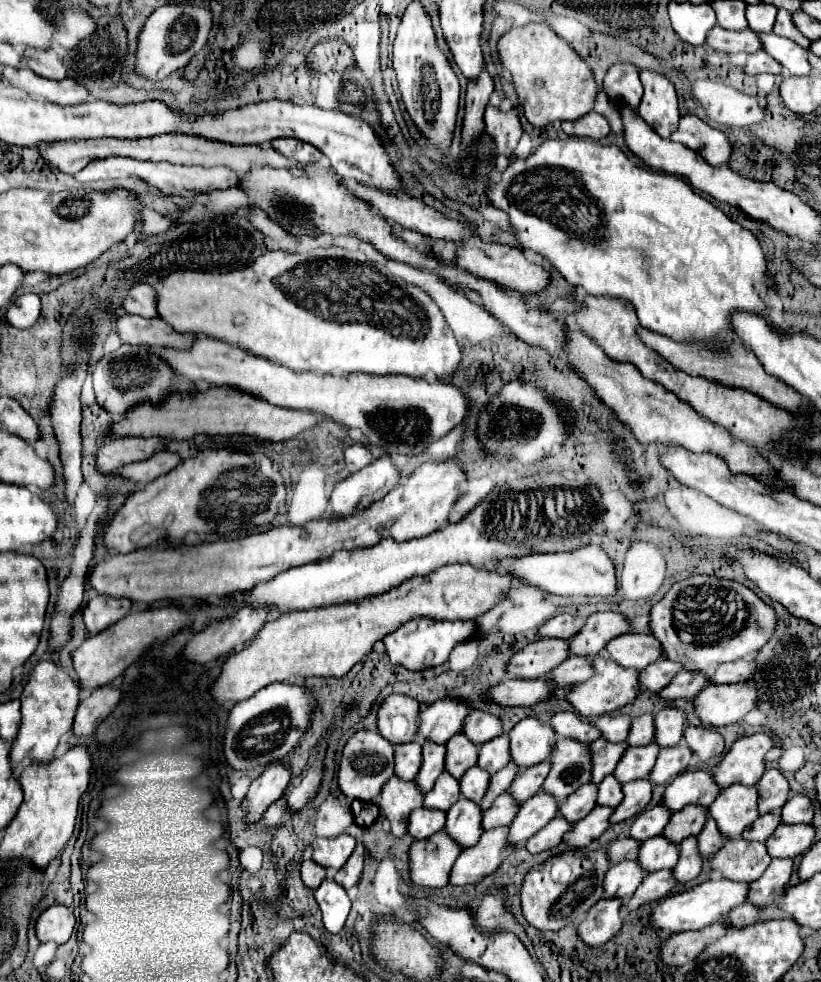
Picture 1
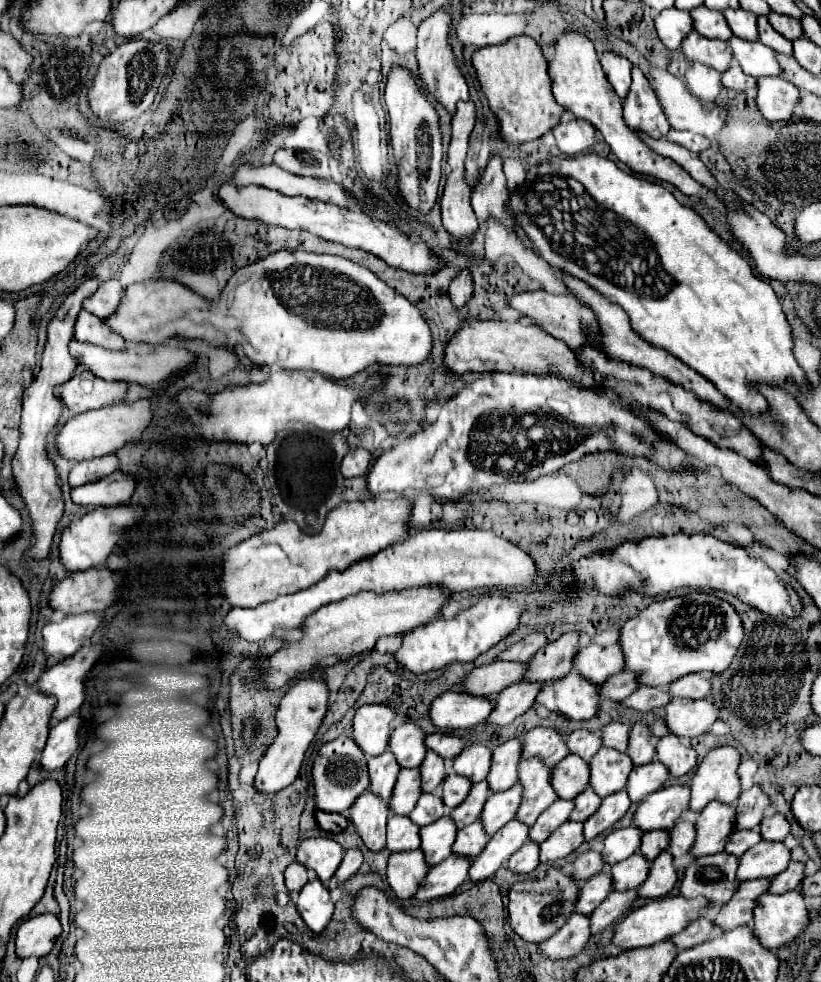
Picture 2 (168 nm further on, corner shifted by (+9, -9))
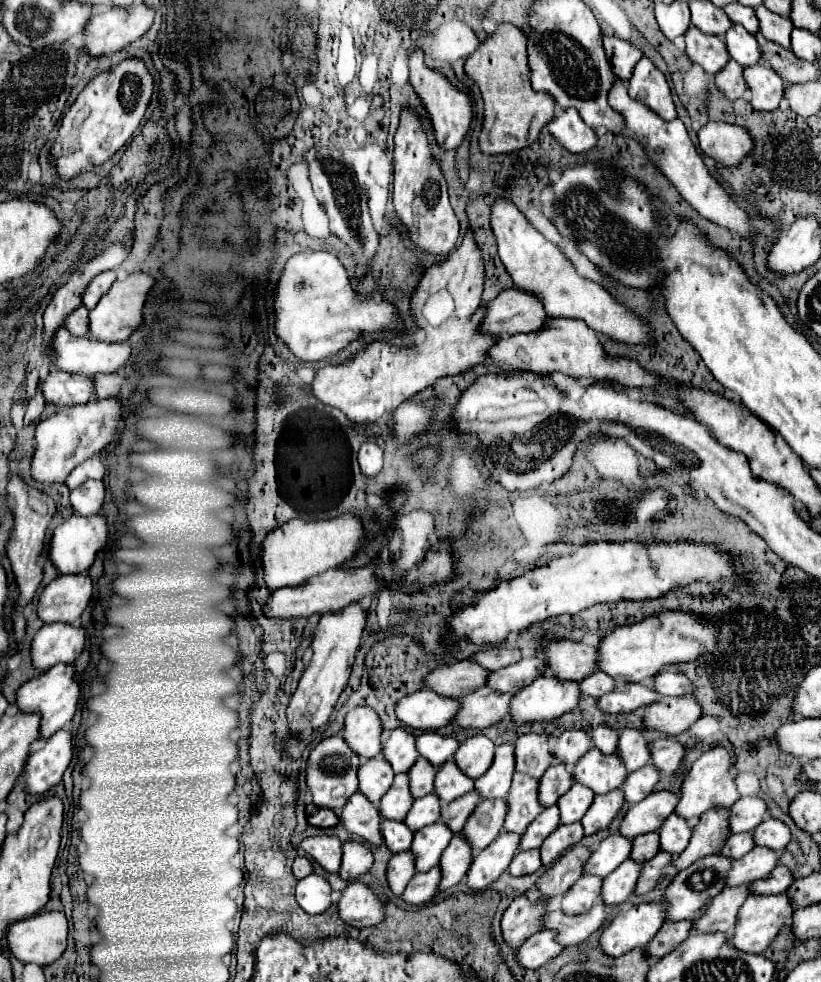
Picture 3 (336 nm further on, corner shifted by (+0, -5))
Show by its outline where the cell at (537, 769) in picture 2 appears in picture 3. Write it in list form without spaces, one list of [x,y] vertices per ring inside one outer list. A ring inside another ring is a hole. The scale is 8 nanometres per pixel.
[[[516,772],[512,788],[506,796],[508,812],[504,820],[504,832],[524,832],[528,824],[544,810],[538,802],[538,780]]]

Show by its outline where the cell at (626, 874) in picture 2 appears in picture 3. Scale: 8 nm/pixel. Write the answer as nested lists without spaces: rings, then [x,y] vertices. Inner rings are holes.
[[[624,860],[624,864],[616,868],[616,872],[610,872],[602,880],[602,902],[606,906],[616,906],[624,902],[634,892],[638,874],[640,874],[640,864],[636,864],[634,860]]]

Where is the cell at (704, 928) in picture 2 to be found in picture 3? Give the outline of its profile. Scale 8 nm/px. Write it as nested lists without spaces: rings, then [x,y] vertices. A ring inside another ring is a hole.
[[[664,922],[660,932],[650,940],[650,944],[644,948],[644,954],[648,960],[658,960],[672,952],[682,940],[688,938],[692,932],[692,922]]]

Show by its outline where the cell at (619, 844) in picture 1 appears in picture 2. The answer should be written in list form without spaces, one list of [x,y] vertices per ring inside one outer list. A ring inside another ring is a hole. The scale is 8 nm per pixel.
[[[589,850],[585,854],[579,854],[579,858],[575,860],[575,870],[573,870],[573,876],[579,880],[579,882],[585,882],[587,878],[595,876],[597,872],[603,870],[603,856],[601,852],[595,852],[595,850]]]

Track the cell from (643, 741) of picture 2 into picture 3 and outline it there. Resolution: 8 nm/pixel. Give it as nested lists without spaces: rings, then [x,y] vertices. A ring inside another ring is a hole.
[[[622,730],[616,750],[628,772],[642,768],[650,760],[650,748],[640,730]]]

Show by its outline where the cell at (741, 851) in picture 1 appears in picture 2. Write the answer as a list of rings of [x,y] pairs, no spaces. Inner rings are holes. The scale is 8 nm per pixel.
[[[727,852],[701,856],[697,858],[681,878],[681,896],[697,898],[707,896],[711,906],[705,908],[699,916],[709,916],[717,912],[739,888],[739,880],[735,876],[739,868],[739,858],[729,856]]]

